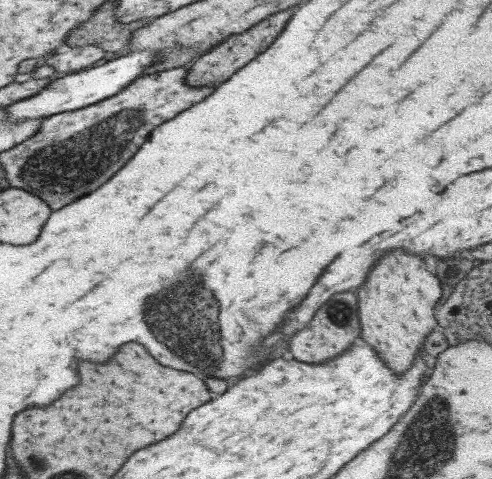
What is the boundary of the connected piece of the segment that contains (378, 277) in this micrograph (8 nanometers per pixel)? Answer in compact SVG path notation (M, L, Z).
M403 252L385 254L369 272L361 288L357 288L361 338L377 352L377 358L397 376L411 368L425 336L437 326L433 318L435 302L441 296L437 277L425 272L425 264L417 256Z

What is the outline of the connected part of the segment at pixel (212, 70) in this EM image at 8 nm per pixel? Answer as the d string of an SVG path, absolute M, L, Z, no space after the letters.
M287 8L283 12L277 12L273 16L267 16L265 20L257 22L255 26L251 26L249 30L245 30L237 36L227 36L221 44L213 46L207 54L198 56L187 66L184 82L191 85L191 87L204 87L206 84L216 86L224 82L231 74L239 70L241 66L245 66L249 60L253 60L259 52L263 52L271 44L271 40L281 32L281 28L289 20L289 16L291 16L291 8Z

